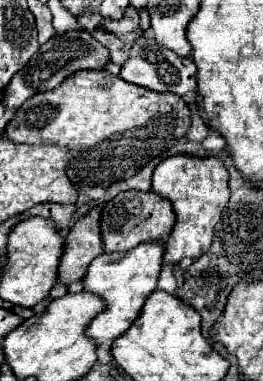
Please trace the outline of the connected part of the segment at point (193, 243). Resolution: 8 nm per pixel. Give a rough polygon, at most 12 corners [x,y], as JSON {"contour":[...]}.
{"contour":[[164,159],[152,191],[176,225],[164,265],[210,251],[228,203],[220,159]]}

